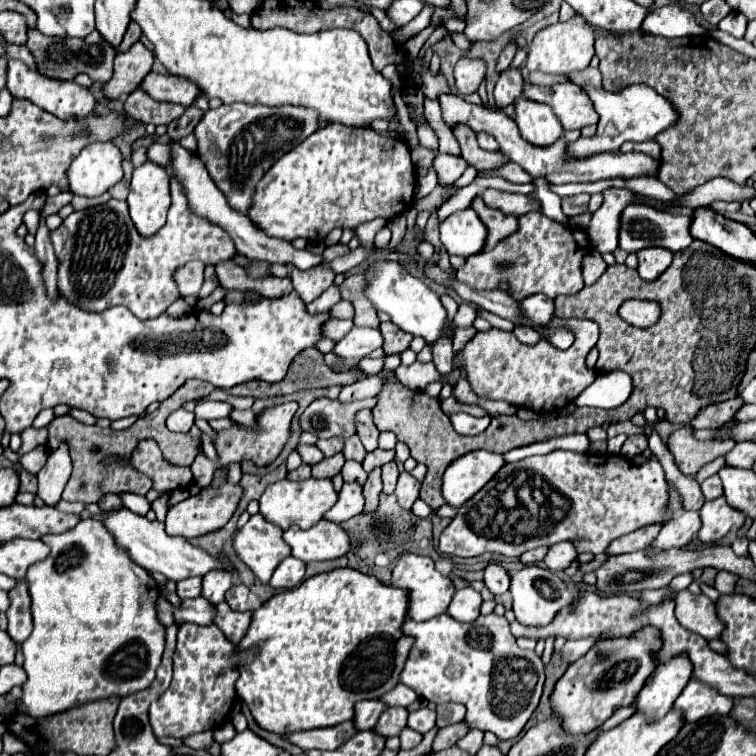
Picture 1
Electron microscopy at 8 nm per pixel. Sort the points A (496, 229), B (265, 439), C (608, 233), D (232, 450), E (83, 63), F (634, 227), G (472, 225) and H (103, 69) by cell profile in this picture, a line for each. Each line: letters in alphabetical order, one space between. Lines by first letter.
A
B D
C
E H
F
G

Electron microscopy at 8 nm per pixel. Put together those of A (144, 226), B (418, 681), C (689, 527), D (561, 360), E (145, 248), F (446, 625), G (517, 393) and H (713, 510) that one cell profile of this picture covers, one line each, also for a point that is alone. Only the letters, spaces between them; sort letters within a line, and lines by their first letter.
A
B F
C
D G
E
H

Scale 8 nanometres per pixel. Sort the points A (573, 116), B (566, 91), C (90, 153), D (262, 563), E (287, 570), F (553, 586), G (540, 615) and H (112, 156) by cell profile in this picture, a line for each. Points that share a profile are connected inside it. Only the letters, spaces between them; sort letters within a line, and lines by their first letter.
A B
C H
D
E
F G

